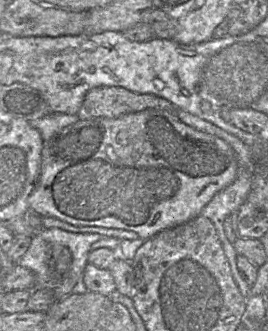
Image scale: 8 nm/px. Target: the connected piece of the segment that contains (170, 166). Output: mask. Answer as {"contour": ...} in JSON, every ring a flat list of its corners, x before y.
{"contour":[[148,108,139,112,121,115,116,118,98,117,87,120,78,120,44,141,41,152,40,175,34,189,28,196,27,202,30,211,41,217,53,217,73,226,96,226,117,228,135,232,139,238,147,240,156,234,182,225,201,215,202,209,221,190,232,184,237,178,238,162,233,148,224,140,196,130,181,122,175,112]]}

